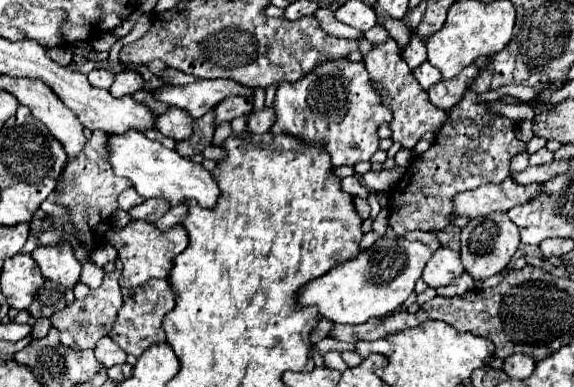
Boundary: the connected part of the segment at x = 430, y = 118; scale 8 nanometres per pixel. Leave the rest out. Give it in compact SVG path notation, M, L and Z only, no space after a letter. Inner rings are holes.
M387 40L381 46L373 46L373 50L363 58L363 62L375 90L379 90L381 102L385 102L385 106L393 112L393 118L389 122L389 128L393 132L391 140L399 142L401 148L413 150L425 132L437 132L449 120L449 112L443 112L441 108L433 106L433 102L429 102L427 90L421 88L421 84L413 78L411 68L403 62L401 48L397 46L397 42Z

